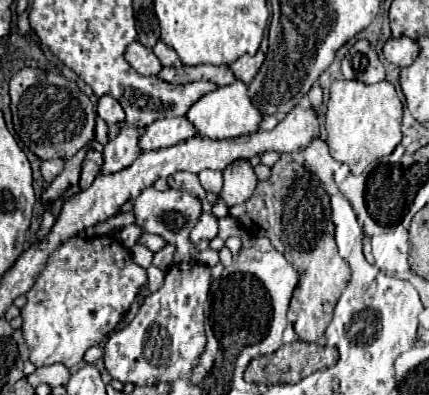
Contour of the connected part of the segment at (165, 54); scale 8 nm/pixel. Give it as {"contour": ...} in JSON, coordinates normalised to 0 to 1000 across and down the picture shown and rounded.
{"contour":[[[364,106],[364,116],[354,127],[368,142],[368,152],[378,157],[378,167],[406,167],[406,172],[415,172],[424,162],[420,147],[415,147],[415,137],[401,122],[392,122],[387,111],[378,111],[378,106]]]}

